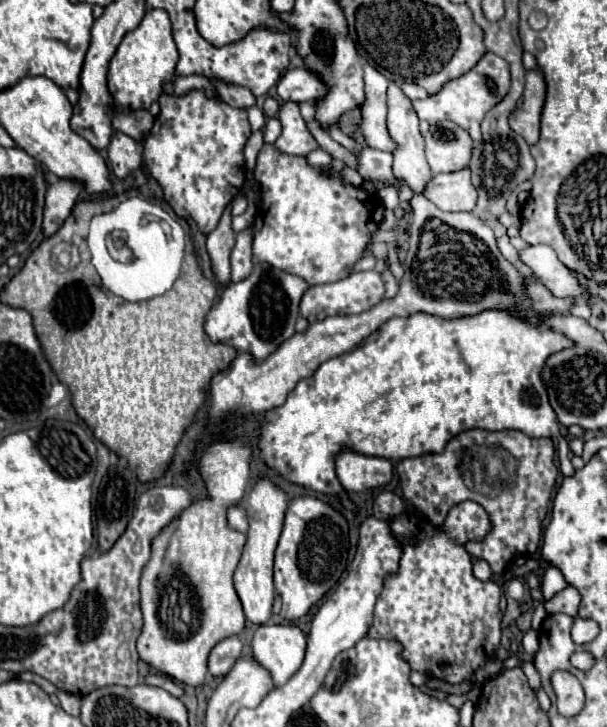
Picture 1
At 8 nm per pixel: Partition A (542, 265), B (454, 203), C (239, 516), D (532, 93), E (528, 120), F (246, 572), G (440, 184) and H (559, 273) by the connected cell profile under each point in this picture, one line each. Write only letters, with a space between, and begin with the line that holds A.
A H
B G
C
D E
F

